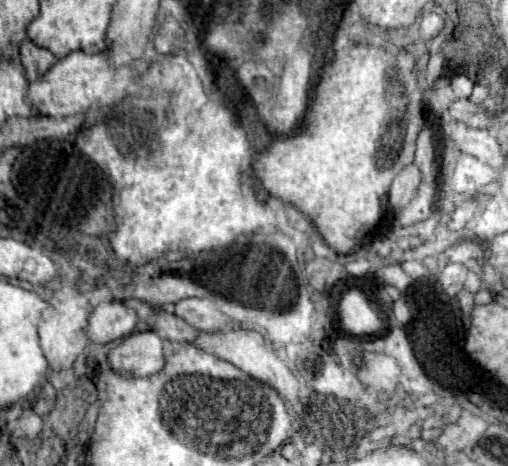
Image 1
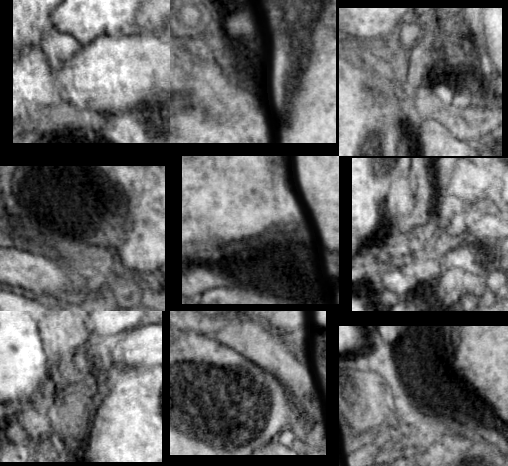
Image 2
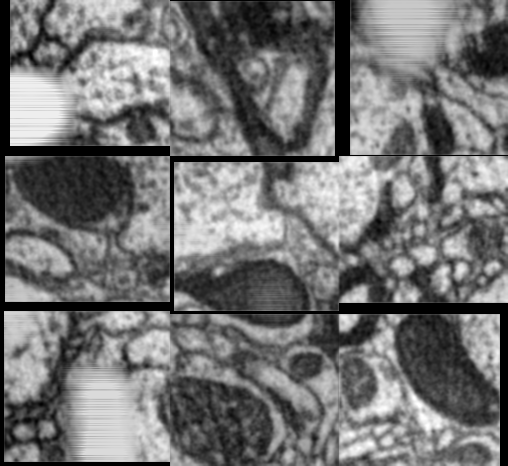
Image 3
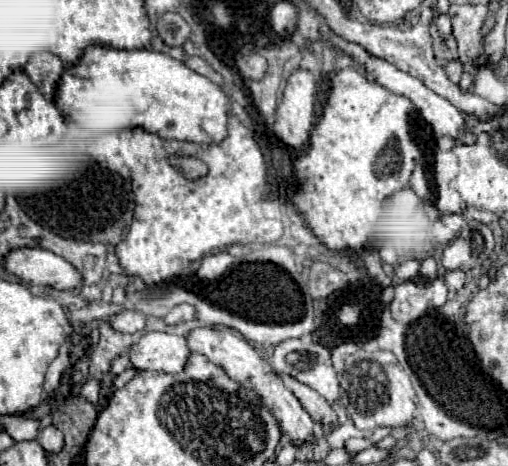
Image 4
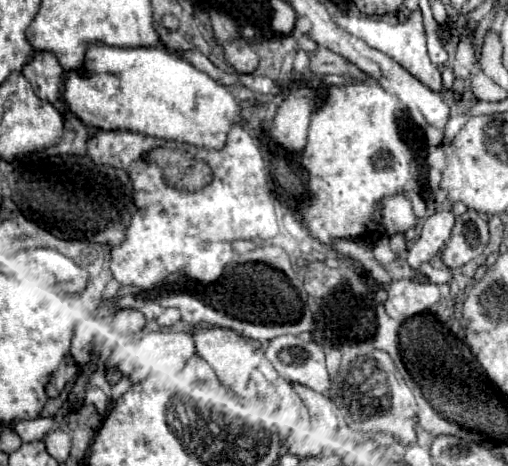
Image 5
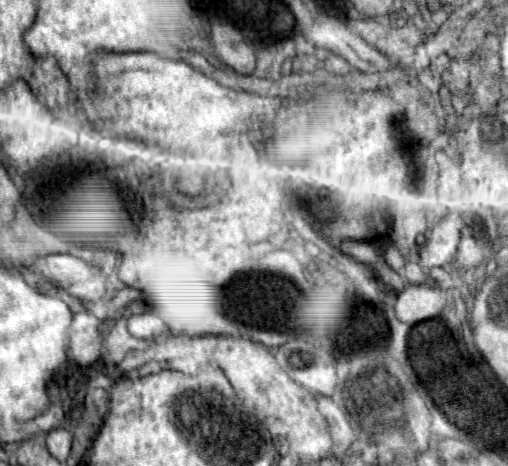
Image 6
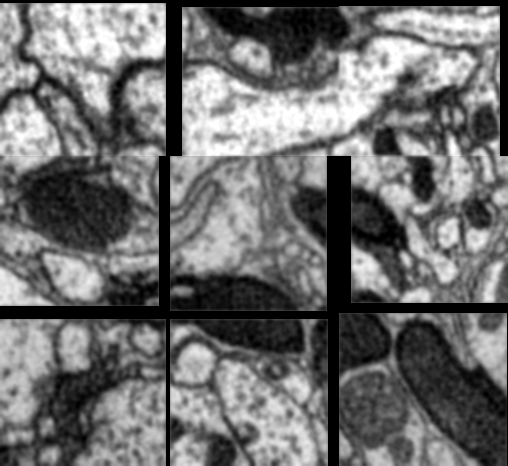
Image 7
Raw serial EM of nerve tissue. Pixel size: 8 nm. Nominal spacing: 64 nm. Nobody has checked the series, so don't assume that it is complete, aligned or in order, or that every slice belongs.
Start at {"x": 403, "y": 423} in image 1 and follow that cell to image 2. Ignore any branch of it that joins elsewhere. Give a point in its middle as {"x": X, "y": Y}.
{"x": 368, "y": 455}

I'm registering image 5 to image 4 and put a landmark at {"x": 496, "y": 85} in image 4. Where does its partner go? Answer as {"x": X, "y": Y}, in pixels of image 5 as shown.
{"x": 491, "y": 82}

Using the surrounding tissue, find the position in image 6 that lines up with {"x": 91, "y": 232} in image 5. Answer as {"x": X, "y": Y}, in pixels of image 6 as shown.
{"x": 102, "y": 236}

